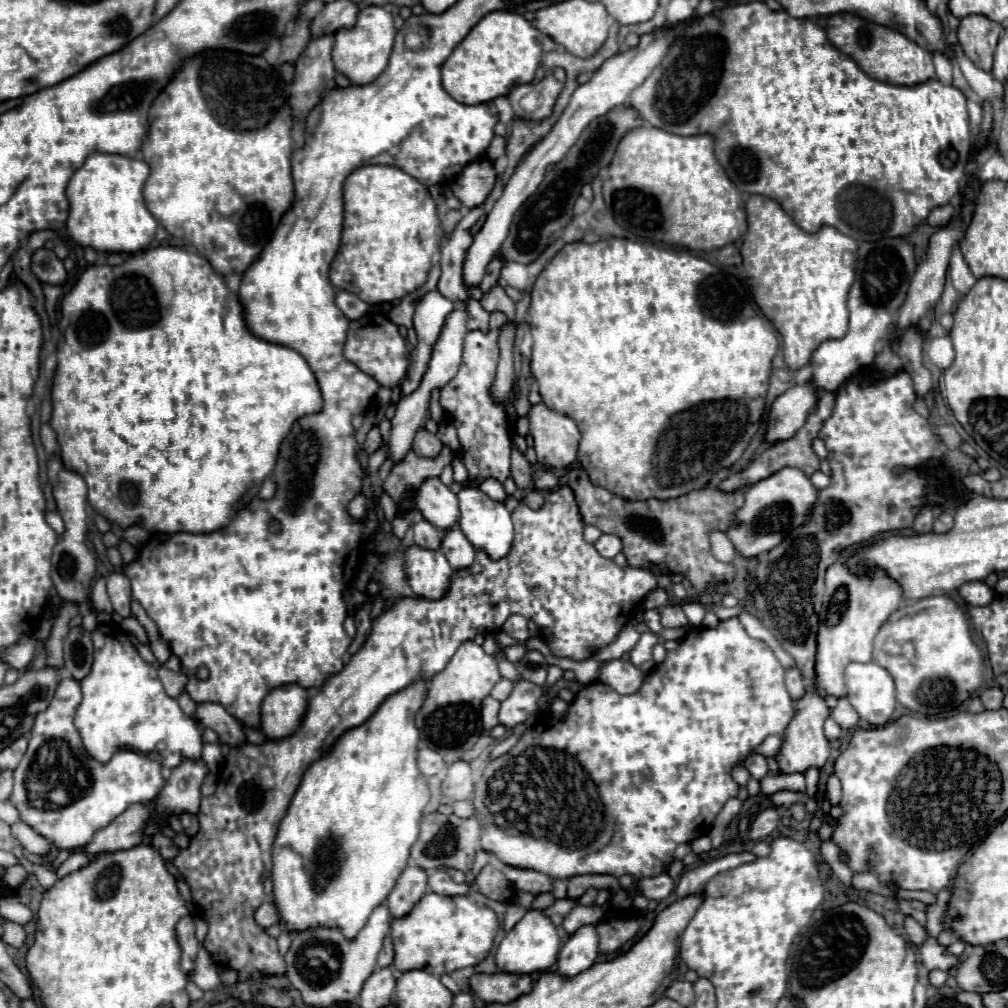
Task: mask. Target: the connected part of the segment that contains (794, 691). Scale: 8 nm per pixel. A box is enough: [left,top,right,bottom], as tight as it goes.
[785,666,805,700]

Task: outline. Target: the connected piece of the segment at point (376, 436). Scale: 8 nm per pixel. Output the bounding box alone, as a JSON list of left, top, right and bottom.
[363,426,381,454]

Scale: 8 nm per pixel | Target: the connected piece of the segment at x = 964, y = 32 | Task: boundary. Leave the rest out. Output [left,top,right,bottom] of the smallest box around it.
[957,14,1003,72]

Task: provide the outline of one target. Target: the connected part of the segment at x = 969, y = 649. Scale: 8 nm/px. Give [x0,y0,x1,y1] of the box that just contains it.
[873,596,983,716]

